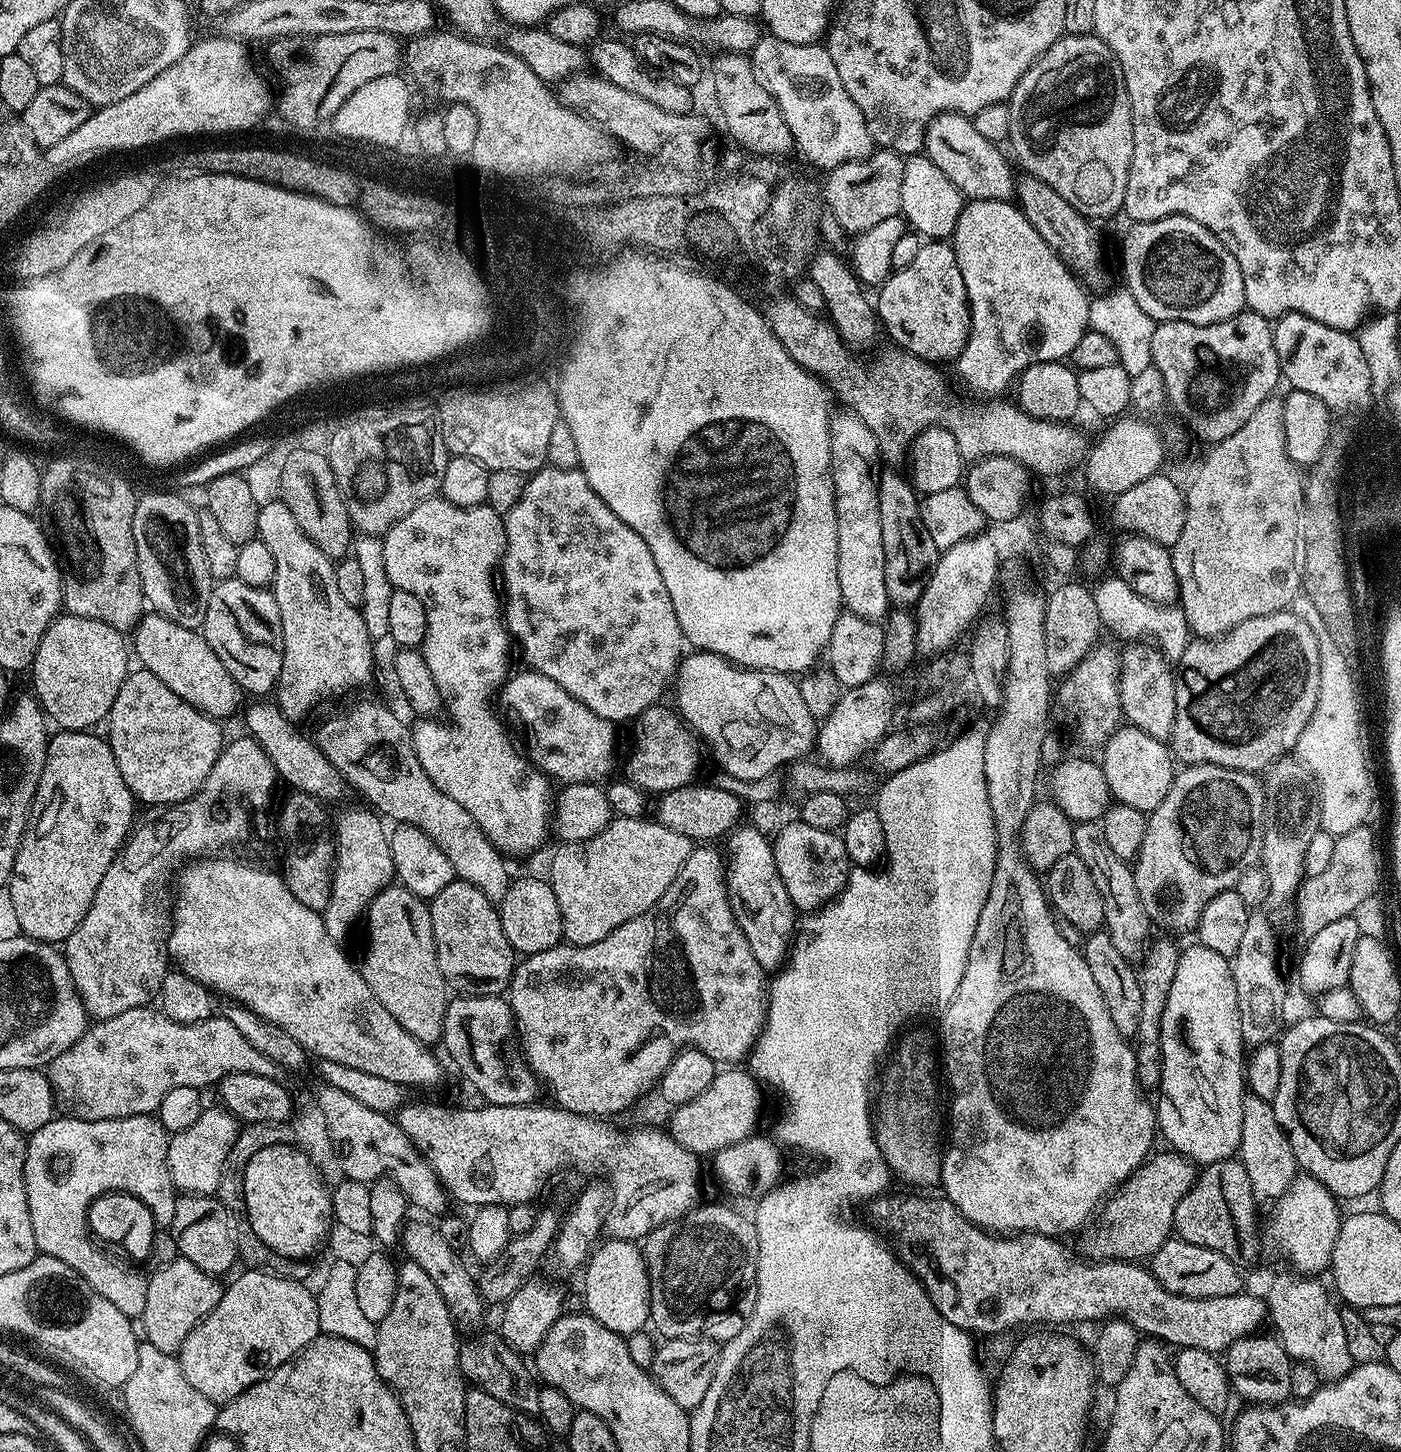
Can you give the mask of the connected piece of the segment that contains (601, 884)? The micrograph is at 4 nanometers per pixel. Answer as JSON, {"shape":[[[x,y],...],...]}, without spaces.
{"shape":[[[614,818],[598,834],[589,840],[579,840],[573,844],[564,842],[552,856],[552,865],[548,868],[546,879],[554,890],[554,898],[558,898],[558,910],[562,910],[562,930],[564,940],[578,946],[590,946],[594,942],[602,942],[606,934],[618,930],[630,918],[643,912],[649,912],[666,894],[670,882],[678,878],[678,870],[690,858],[694,842],[686,838],[686,834],[678,834],[678,830],[670,830],[652,818]]]}

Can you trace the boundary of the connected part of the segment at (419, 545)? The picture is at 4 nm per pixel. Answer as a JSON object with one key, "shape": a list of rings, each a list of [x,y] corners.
{"shape":[[[429,498],[421,500],[406,518],[402,518],[389,528],[382,537],[384,546],[384,561],[386,562],[386,578],[390,578],[393,589],[401,588],[418,597],[418,602],[426,606],[426,634],[422,645],[422,653],[426,667],[430,670],[434,680],[448,680],[444,688],[452,688],[452,692],[460,692],[460,684],[452,684],[452,680],[499,680],[502,684],[508,679],[508,644],[510,645],[510,633],[508,625],[502,615],[502,596],[498,591],[498,580],[492,577],[492,564],[499,565],[504,554],[504,516],[487,506],[478,508],[463,508],[454,506],[454,502],[443,498]]]}

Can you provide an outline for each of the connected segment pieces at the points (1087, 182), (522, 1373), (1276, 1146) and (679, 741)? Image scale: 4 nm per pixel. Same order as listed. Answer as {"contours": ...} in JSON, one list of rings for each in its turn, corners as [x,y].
{"contours":[[[[1094,34],[1061,36],[1026,70],[1007,105],[1010,110],[1007,143],[1012,144],[1015,163],[1020,163],[1027,175],[1046,183],[1074,210],[1093,221],[1099,222],[1123,209],[1134,154],[1134,126],[1128,91],[1118,75],[1116,57],[1106,42]]],[[[499,1331],[484,1332],[465,1343],[460,1349],[460,1369],[469,1385],[498,1398],[506,1406],[519,1412],[538,1413],[538,1394],[542,1387],[535,1371],[521,1353],[516,1352],[500,1337]]],[[[1245,1091],[1242,1102],[1242,1142],[1238,1153],[1240,1165],[1250,1178],[1252,1192],[1257,1201],[1274,1202],[1298,1175],[1298,1165],[1294,1150],[1288,1141],[1288,1135],[1282,1130],[1269,1101],[1258,1098],[1252,1092]]],[[[660,702],[653,704],[635,721],[636,745],[633,746],[632,753],[628,756],[628,765],[624,768],[625,773],[623,772],[629,784],[643,788],[649,794],[663,794],[680,788],[684,784],[693,783],[695,776],[692,775],[695,774],[696,767],[700,764],[701,745],[692,729],[685,725],[683,719],[671,707],[670,709],[663,708],[662,705],[663,703]]]]}

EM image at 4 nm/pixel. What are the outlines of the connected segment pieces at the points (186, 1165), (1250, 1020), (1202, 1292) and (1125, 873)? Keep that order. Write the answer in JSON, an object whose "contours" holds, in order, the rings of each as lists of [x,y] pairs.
{"contours":[[[[220,1106],[205,1107],[198,1122],[184,1131],[169,1137],[167,1148],[168,1169],[173,1185],[183,1193],[193,1195],[213,1195],[221,1180],[226,1158],[240,1135],[241,1123],[228,1109]]],[[[1266,925],[1249,926],[1242,942],[1238,942],[1236,955],[1231,957],[1232,977],[1238,990],[1240,1033],[1245,1045],[1270,1044],[1281,1031],[1280,1019],[1284,1016],[1284,999],[1288,988],[1280,973],[1280,960],[1276,957],[1276,940]]],[[[1169,1238],[1150,1257],[1150,1271],[1166,1290],[1186,1298],[1222,1298],[1232,1296],[1245,1287],[1244,1280],[1240,1277],[1241,1269],[1230,1258],[1226,1258],[1218,1250],[1206,1250],[1206,1246],[1194,1246],[1194,1242],[1179,1238]]],[[[1096,822],[1077,823],[1073,830],[1074,855],[1086,862],[1086,870],[1094,874],[1094,882],[1098,886],[1098,894],[1102,894],[1102,910],[1104,911],[1103,931],[1108,933],[1110,942],[1130,962],[1143,961],[1150,943],[1148,928],[1150,921],[1146,910],[1142,910],[1142,898],[1138,898],[1138,886],[1134,886],[1134,874],[1129,861],[1118,858],[1114,850],[1104,841],[1104,829]]]]}

